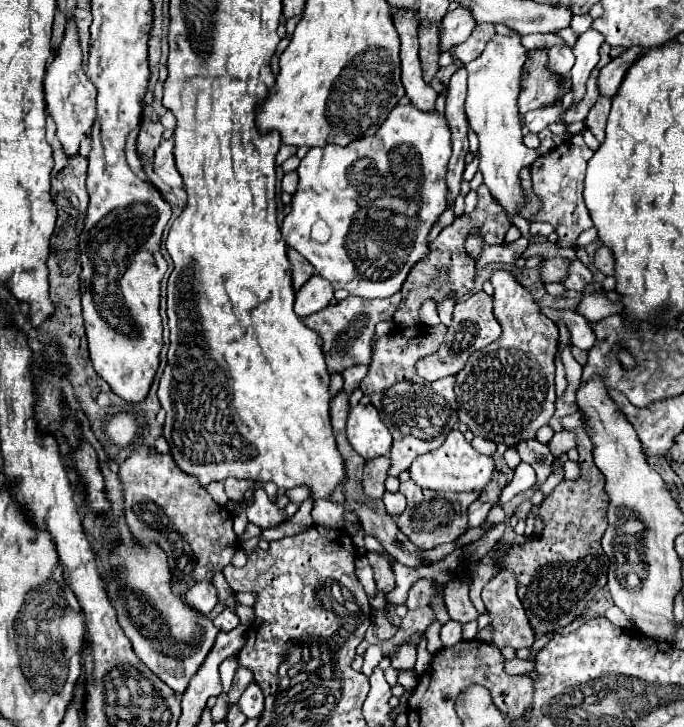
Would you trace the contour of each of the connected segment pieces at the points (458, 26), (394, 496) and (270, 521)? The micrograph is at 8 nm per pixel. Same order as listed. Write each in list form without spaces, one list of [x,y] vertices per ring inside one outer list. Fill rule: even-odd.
[[[465,5],[445,13],[441,25],[441,51],[449,51],[453,45],[463,43],[473,33],[475,25],[477,21],[471,17],[471,9]]]
[[[385,491],[383,503],[385,503],[385,509],[387,509],[389,515],[399,515],[399,513],[403,513],[403,509],[407,507],[407,501],[405,501],[403,493],[399,493],[399,491],[397,491],[397,493]]]
[[[257,487],[253,491],[253,503],[247,505],[247,517],[251,523],[259,525],[261,529],[275,527],[275,525],[283,523],[283,519],[285,519],[283,513],[279,511],[279,507],[275,503],[271,503],[271,499],[263,491],[263,487]]]

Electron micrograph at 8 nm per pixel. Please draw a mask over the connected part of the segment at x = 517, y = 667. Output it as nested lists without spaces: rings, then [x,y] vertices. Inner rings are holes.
[[[511,659],[511,661],[505,661],[505,669],[507,669],[507,673],[533,673],[535,665],[533,665],[533,661]]]

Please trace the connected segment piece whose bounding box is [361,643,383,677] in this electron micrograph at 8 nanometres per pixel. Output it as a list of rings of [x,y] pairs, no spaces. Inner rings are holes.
[[[375,643],[375,645],[369,645],[369,649],[367,649],[367,653],[363,655],[363,659],[365,659],[365,663],[363,663],[363,673],[369,677],[371,675],[371,671],[375,669],[375,665],[383,659],[383,651],[381,651],[380,647],[381,643]]]

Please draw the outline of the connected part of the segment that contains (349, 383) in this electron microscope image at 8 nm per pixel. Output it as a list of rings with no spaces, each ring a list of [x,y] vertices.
[[[355,365],[355,367],[345,369],[345,371],[341,373],[341,375],[343,375],[343,379],[345,379],[343,389],[345,389],[347,393],[351,393],[355,387],[359,387],[361,379],[363,379],[363,377],[365,377],[365,373],[367,373],[367,367],[369,367],[369,365]]]

